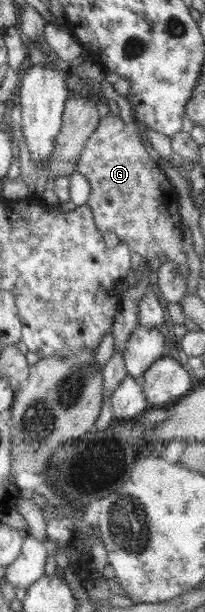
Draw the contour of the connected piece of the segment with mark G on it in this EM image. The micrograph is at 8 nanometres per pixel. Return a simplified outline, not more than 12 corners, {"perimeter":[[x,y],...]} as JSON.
{"perimeter":[[112,113],[76,171],[101,233],[143,263],[181,248],[178,195],[135,123]]}

